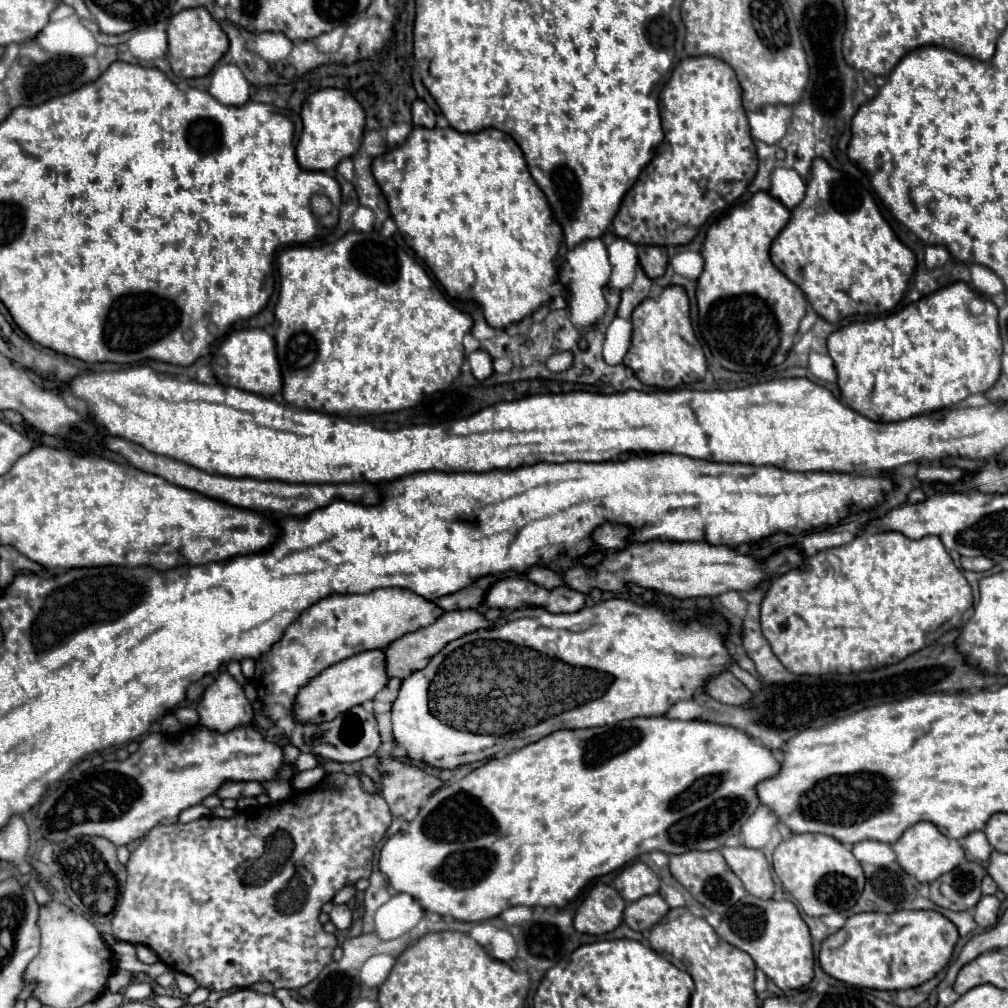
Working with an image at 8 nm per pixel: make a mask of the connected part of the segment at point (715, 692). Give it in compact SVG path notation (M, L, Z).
M726 671L726 673L714 677L714 679L704 687L704 691L706 691L712 699L716 699L716 701L720 701L720 703L738 705L738 707L740 707L740 705L746 705L746 703L754 697L754 693L752 693L742 681L738 681L730 671Z

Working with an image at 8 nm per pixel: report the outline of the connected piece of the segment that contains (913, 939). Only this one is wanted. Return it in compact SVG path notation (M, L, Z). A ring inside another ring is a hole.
M896 911L896 913L858 913L848 917L846 925L826 937L822 941L820 949L820 965L822 969L848 985L856 987L868 987L868 989L884 989L884 991L896 991L896 989L912 989L922 985L924 981L932 979L938 971L942 971L954 951L954 945L958 941L958 931L952 921L948 921L944 915L936 911Z

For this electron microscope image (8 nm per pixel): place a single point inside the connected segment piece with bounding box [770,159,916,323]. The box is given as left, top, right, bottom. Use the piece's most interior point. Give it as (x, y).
(845, 257)

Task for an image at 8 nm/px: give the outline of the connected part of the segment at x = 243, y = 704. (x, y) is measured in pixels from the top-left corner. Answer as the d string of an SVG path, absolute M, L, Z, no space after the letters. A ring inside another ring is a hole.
M224 671L204 691L204 697L198 705L198 715L204 727L214 731L228 731L232 727L250 723L254 719L254 709L246 699L242 685Z

